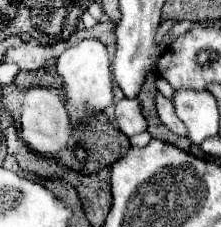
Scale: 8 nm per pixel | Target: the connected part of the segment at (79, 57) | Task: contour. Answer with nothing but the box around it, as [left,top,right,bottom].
[57,39,113,127]

